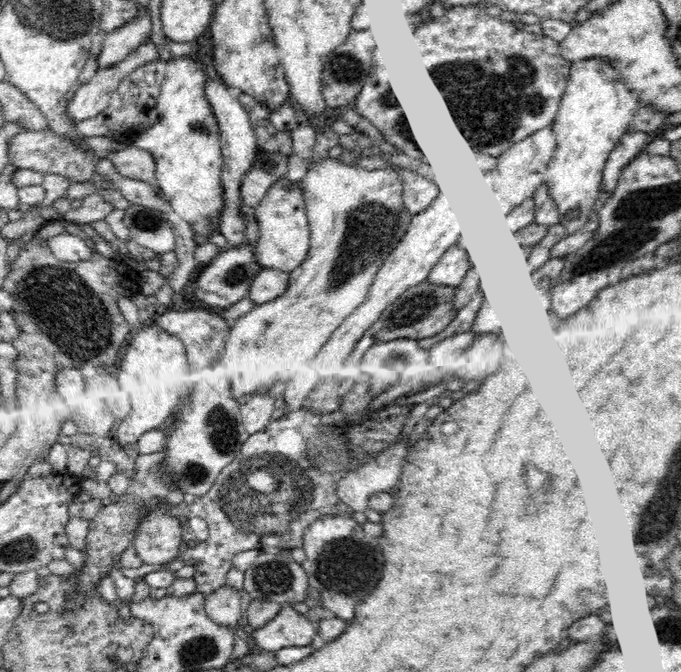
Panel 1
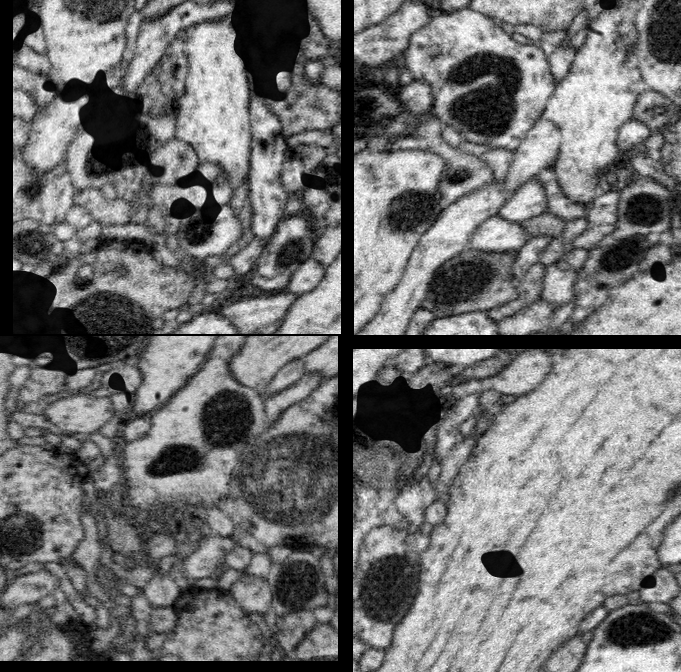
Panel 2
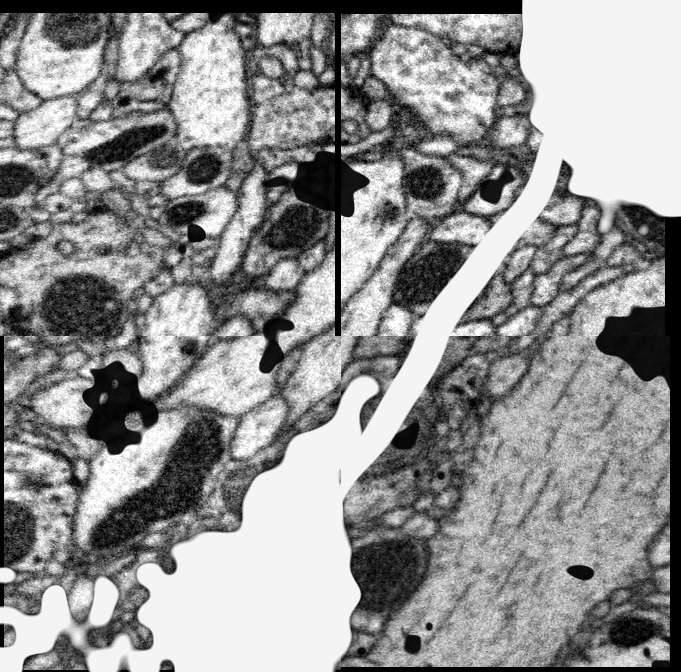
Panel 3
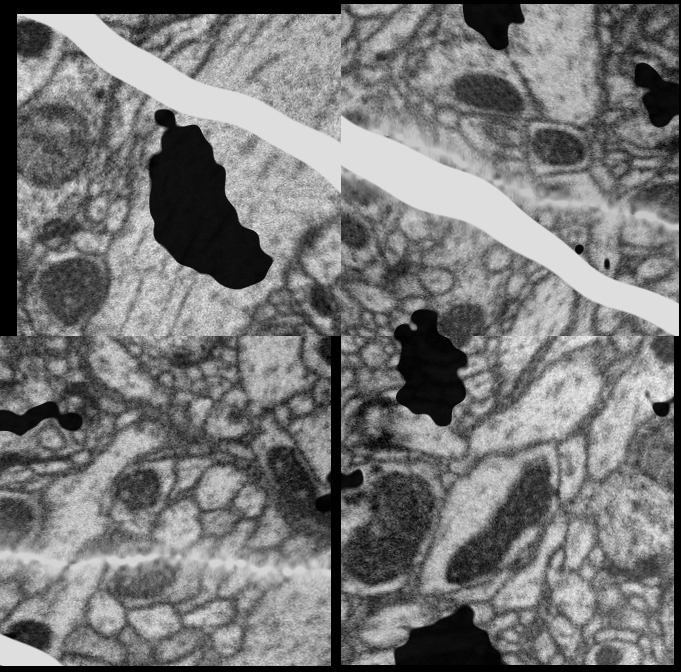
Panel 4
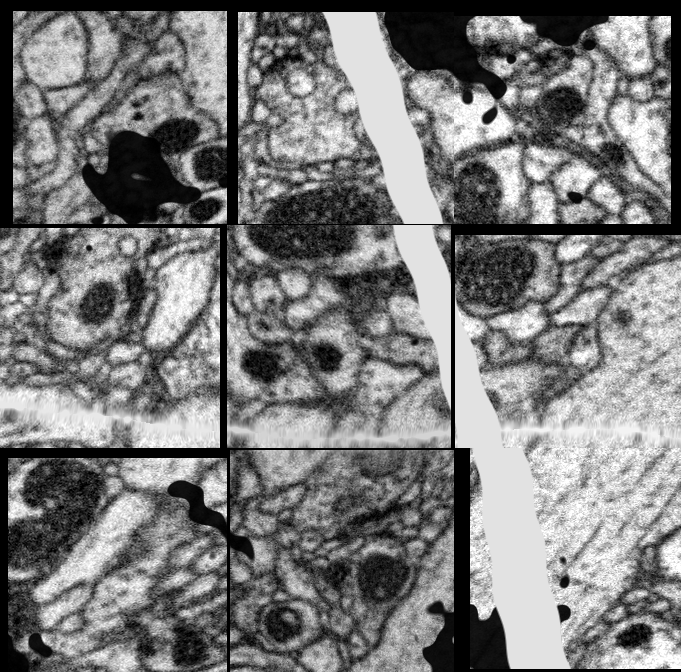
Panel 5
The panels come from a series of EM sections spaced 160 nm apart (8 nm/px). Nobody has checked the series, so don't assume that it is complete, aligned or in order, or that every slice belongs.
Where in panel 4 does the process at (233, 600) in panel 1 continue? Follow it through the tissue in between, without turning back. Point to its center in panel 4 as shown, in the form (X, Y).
(576, 598)

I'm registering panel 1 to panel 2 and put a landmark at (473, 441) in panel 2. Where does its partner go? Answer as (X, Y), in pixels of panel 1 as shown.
(423, 439)

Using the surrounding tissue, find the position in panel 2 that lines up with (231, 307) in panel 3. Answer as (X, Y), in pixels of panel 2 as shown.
(261, 311)

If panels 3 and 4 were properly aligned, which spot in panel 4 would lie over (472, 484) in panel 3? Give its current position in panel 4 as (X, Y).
(130, 193)

